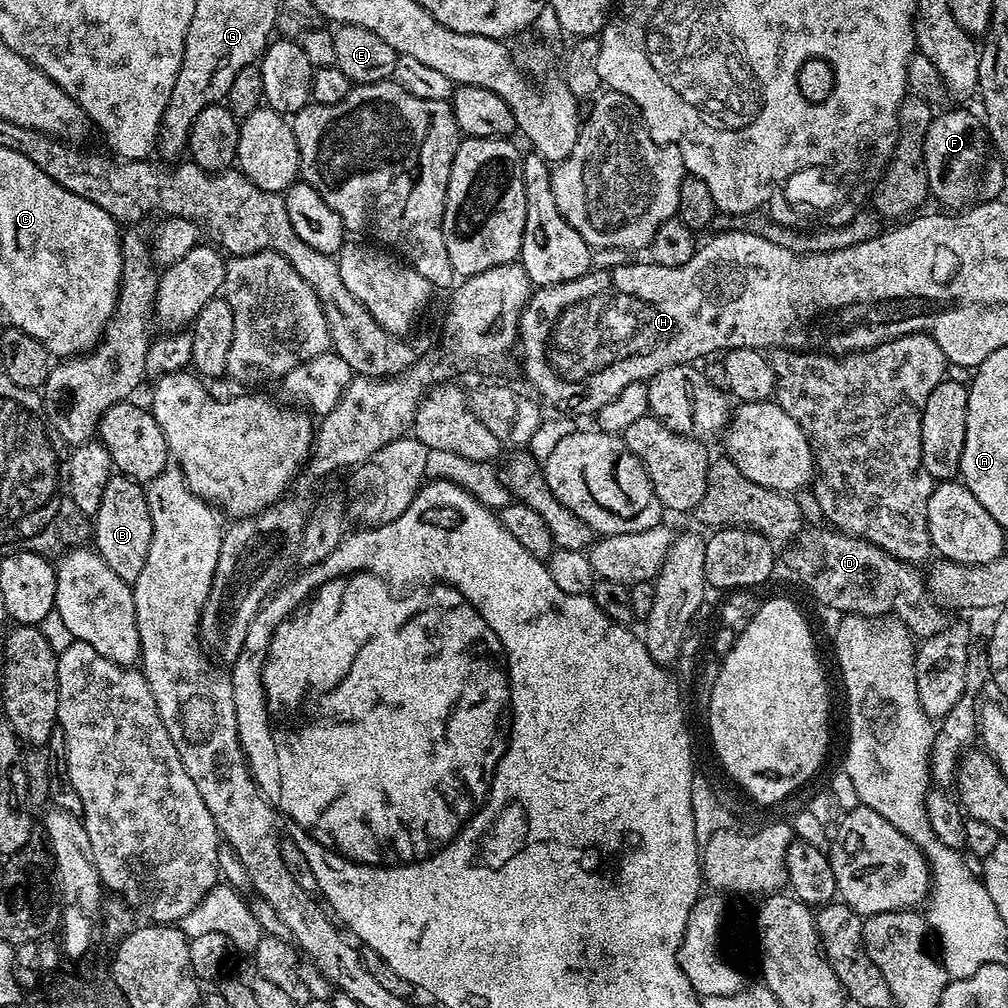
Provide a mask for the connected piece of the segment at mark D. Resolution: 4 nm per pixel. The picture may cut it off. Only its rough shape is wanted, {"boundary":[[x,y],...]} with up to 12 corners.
{"boundary":[[828,526],[788,564],[840,614],[943,630],[921,569]]}

